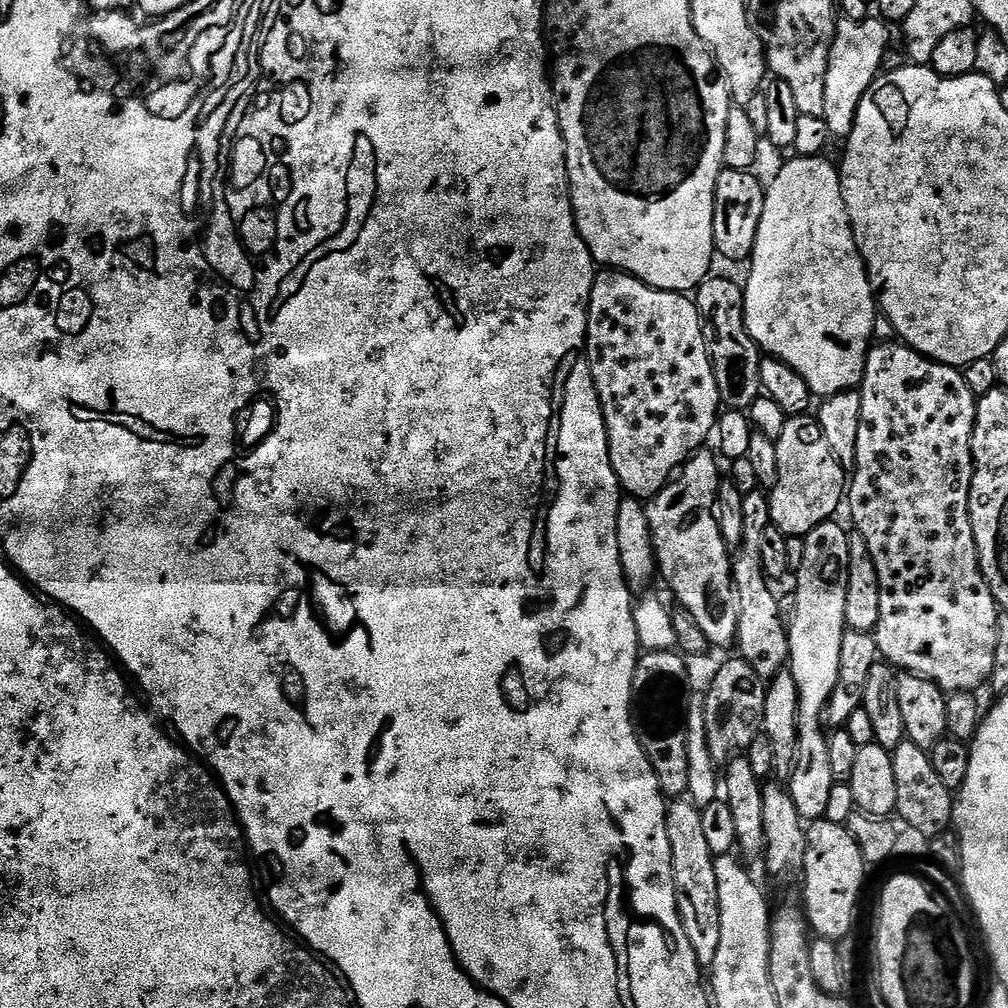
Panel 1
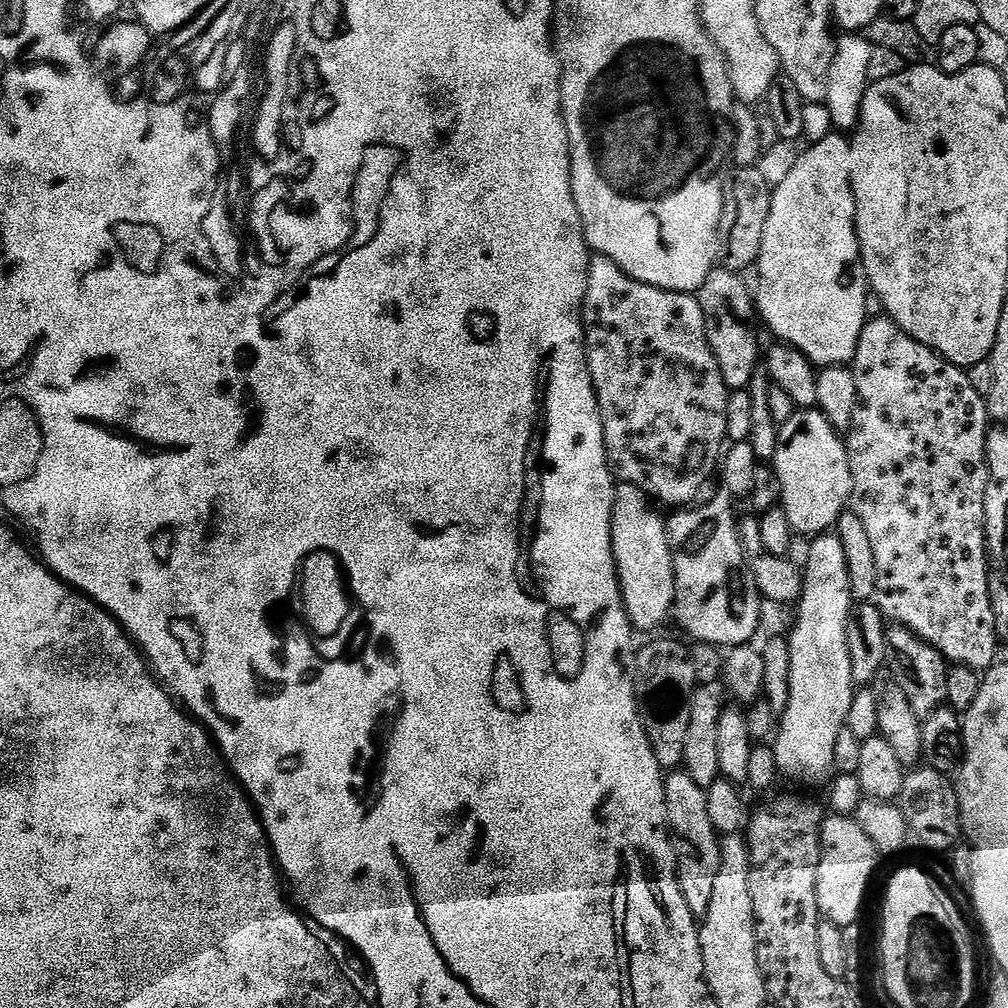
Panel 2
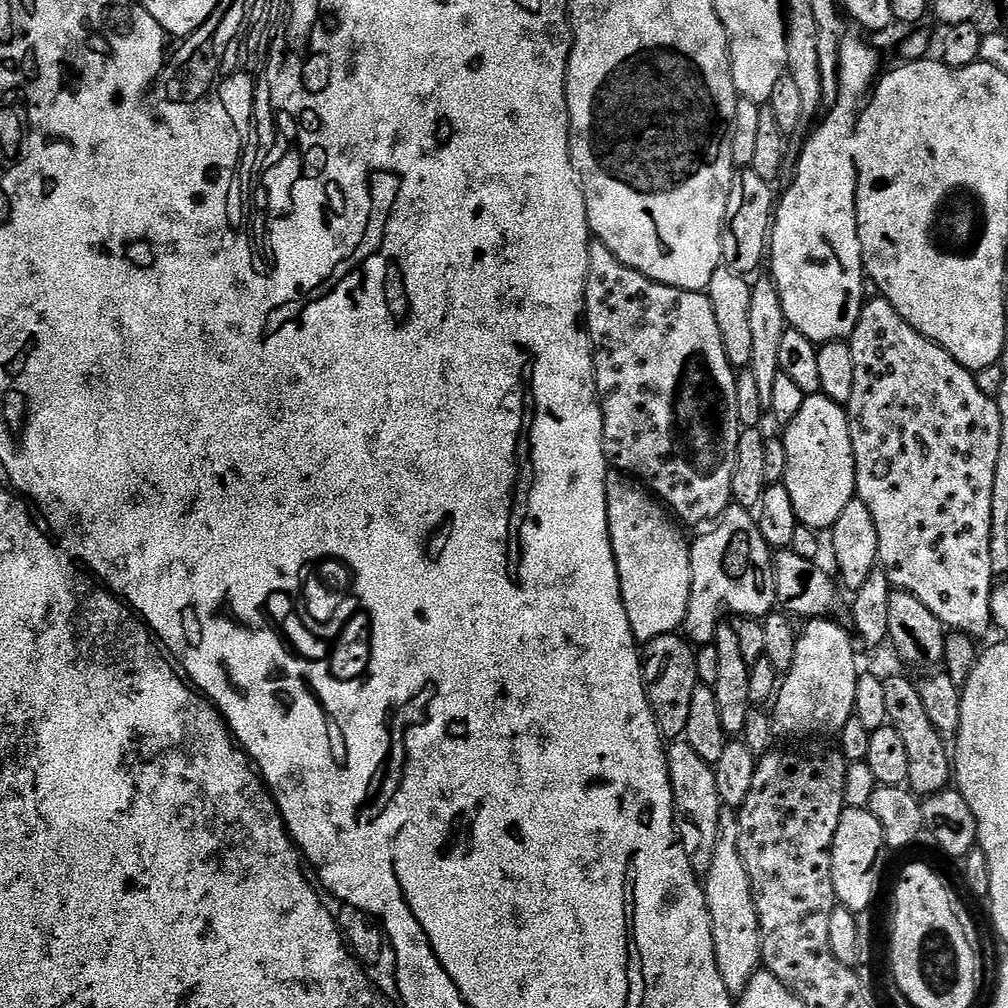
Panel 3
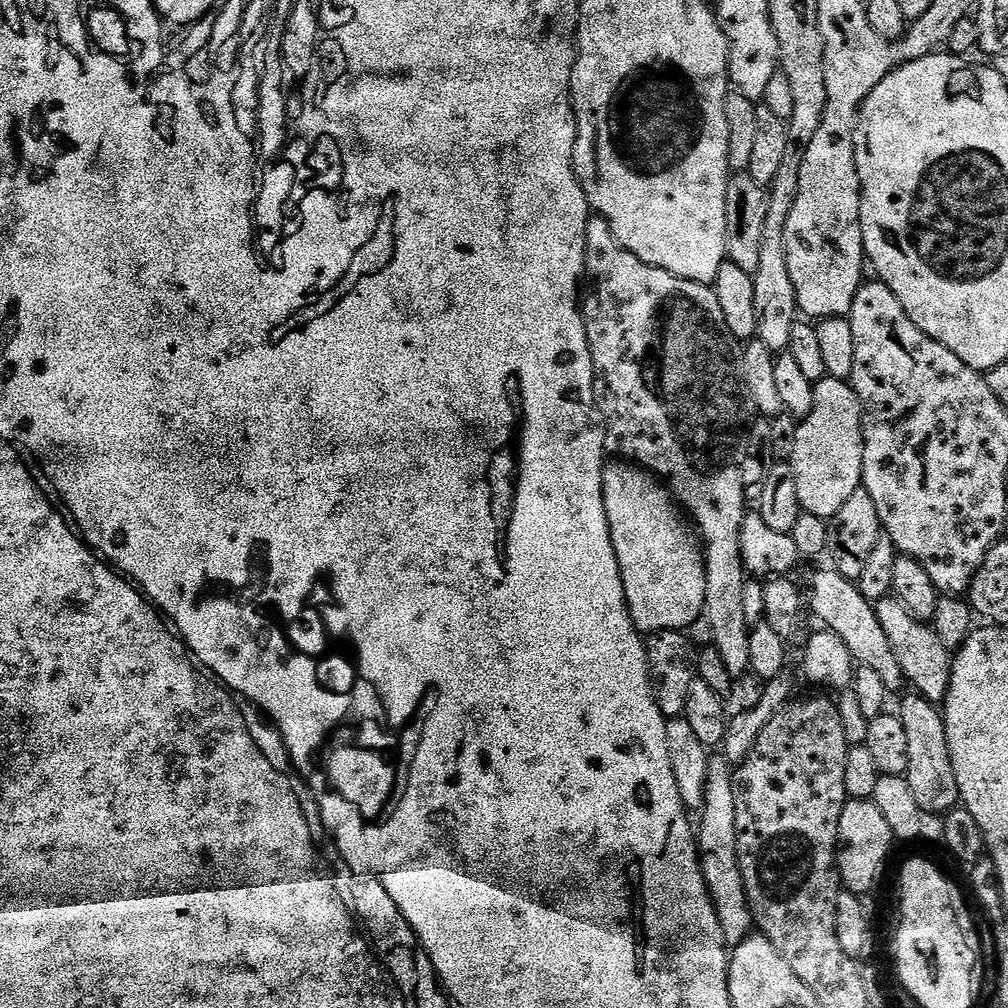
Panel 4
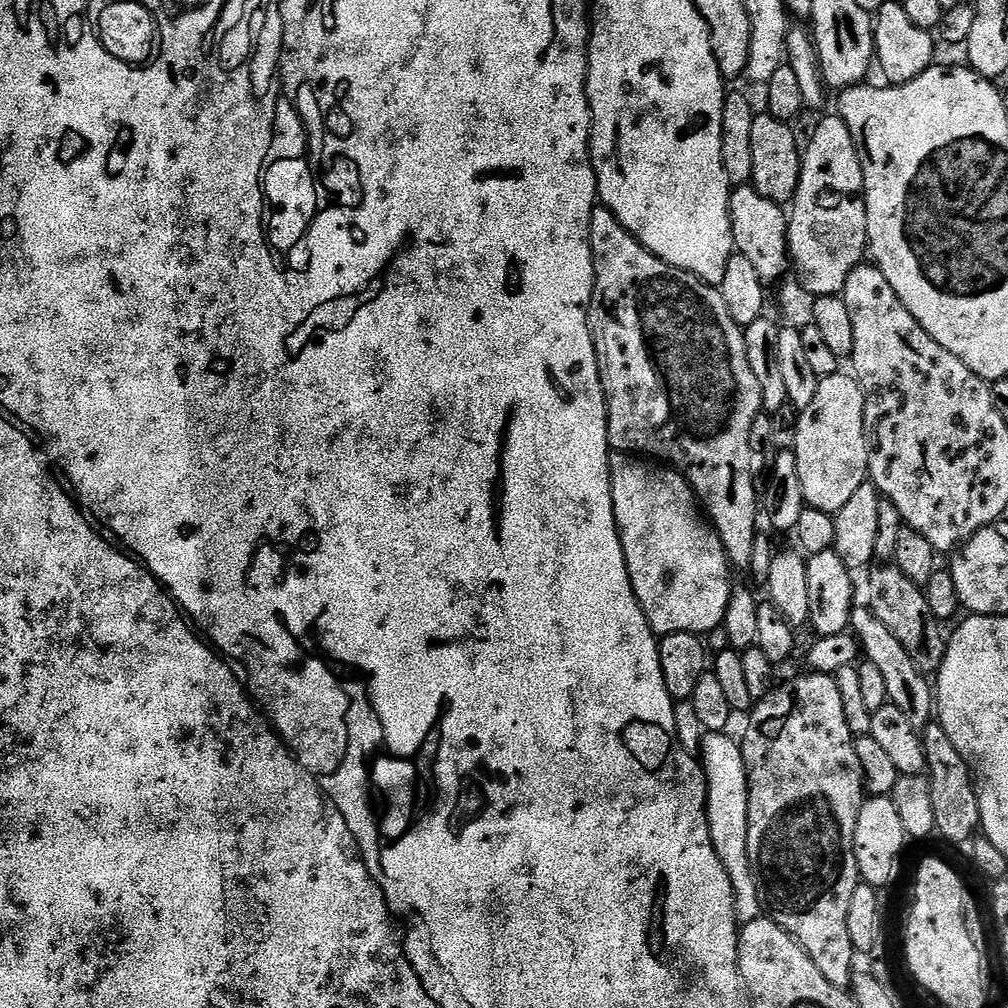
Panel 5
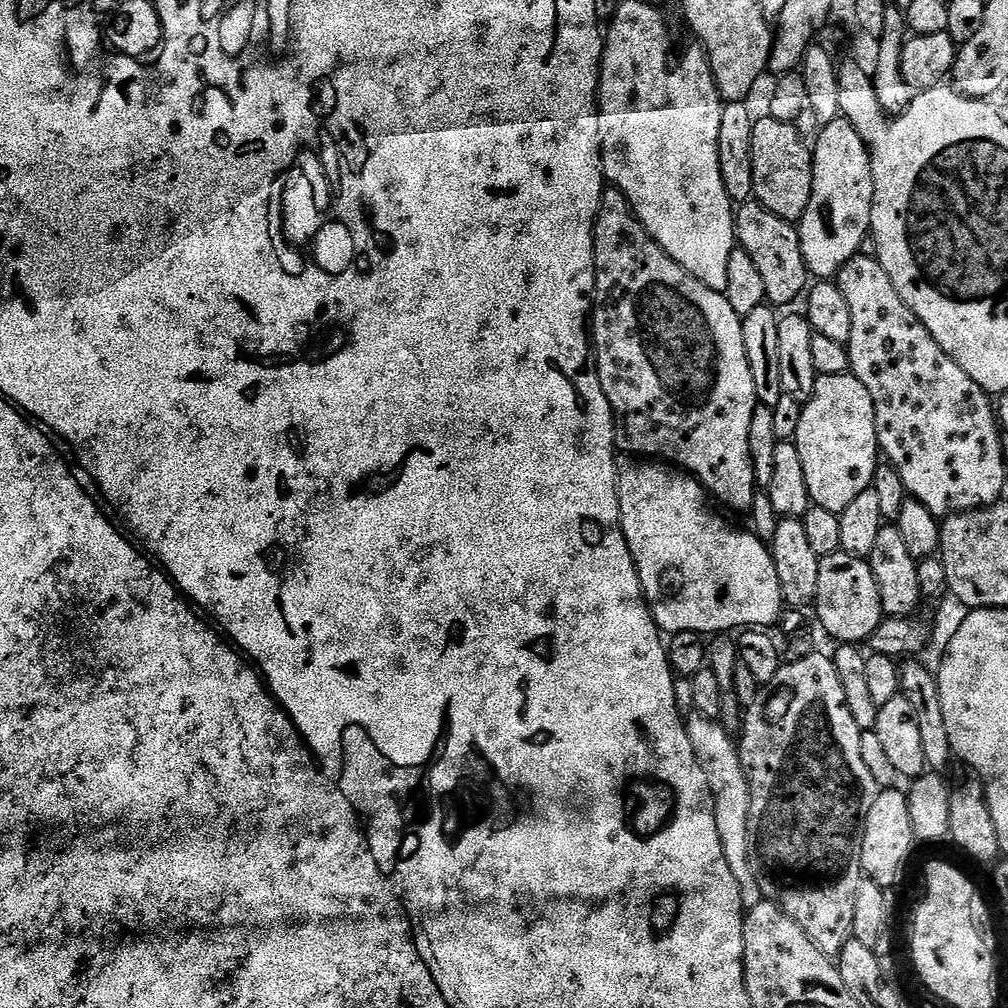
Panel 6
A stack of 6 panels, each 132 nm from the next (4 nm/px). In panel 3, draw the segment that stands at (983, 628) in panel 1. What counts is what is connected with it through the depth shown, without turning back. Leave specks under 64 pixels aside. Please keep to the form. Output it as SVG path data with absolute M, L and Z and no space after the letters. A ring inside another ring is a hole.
M869 299L865 303L850 337L854 354L854 391L850 393L846 411L856 463L856 496L862 502L866 502L866 507L874 517L874 526L878 530L878 564L888 575L893 589L914 594L918 602L923 602L930 609L930 614L934 614L944 623L945 629L980 638L987 628L993 627L990 598L994 587L994 573L990 558L990 526L994 506L994 474L1002 442L1000 407L993 397L978 390L975 375L961 366L945 348L918 334L918 330L914 330L914 326L910 326L910 322L906 322L906 318L902 318L902 314L898 314L898 310L894 310L894 306L890 306L888 300L875 299Z

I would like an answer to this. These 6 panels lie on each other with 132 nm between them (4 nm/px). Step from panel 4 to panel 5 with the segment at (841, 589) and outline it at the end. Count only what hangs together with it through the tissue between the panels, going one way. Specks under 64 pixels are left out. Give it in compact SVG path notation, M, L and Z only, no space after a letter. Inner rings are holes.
M867 606L853 607L850 632L860 642L863 659L878 666L878 670L882 670L882 678L886 678L888 695L902 710L902 714L912 717L913 724L917 726L927 725L934 716L934 688L929 677L920 672L918 666L914 666L914 658L906 654L902 642L898 642L898 638L894 638L894 634L886 630L883 622L878 622L878 618Z

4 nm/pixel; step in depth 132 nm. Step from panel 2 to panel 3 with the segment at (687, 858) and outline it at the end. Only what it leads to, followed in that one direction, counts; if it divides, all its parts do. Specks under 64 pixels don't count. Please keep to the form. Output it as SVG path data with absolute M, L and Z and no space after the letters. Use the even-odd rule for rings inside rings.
M677 738L667 745L668 769L670 770L670 786L672 787L672 803L675 807L677 817L688 827L688 840L686 844L691 849L692 869L697 874L706 874L710 868L710 862L714 856L714 846L720 833L720 814L722 803L718 794L718 787L715 781L715 770L713 765L706 763L702 758L698 758L698 753L694 751L694 746L690 746L687 740Z

